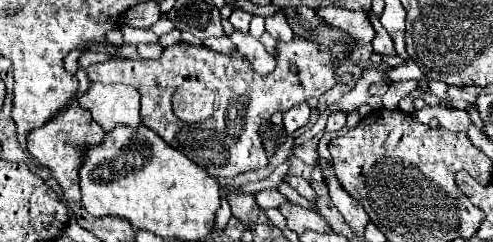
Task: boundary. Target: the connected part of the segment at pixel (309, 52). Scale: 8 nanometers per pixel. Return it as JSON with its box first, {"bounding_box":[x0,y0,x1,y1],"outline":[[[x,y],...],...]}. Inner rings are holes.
{"bounding_box":[85,38,351,178],"outline":[[[293,38],[293,42],[279,42],[279,56],[275,70],[267,76],[258,74],[248,60],[239,52],[233,56],[225,56],[209,50],[207,46],[191,46],[185,42],[177,42],[161,52],[155,60],[143,58],[119,58],[107,60],[101,64],[89,66],[85,72],[89,82],[107,82],[107,84],[131,84],[143,96],[143,124],[157,132],[169,146],[183,152],[195,164],[205,168],[213,178],[231,178],[249,170],[259,170],[267,166],[267,156],[261,144],[259,126],[263,120],[269,120],[275,112],[287,112],[291,106],[305,102],[307,98],[319,98],[329,88],[335,86],[335,68],[331,60],[349,56],[351,48],[345,44],[337,44],[331,52],[321,52],[313,42],[305,42],[303,38]],[[289,64],[299,64],[299,74],[289,72]]]}

